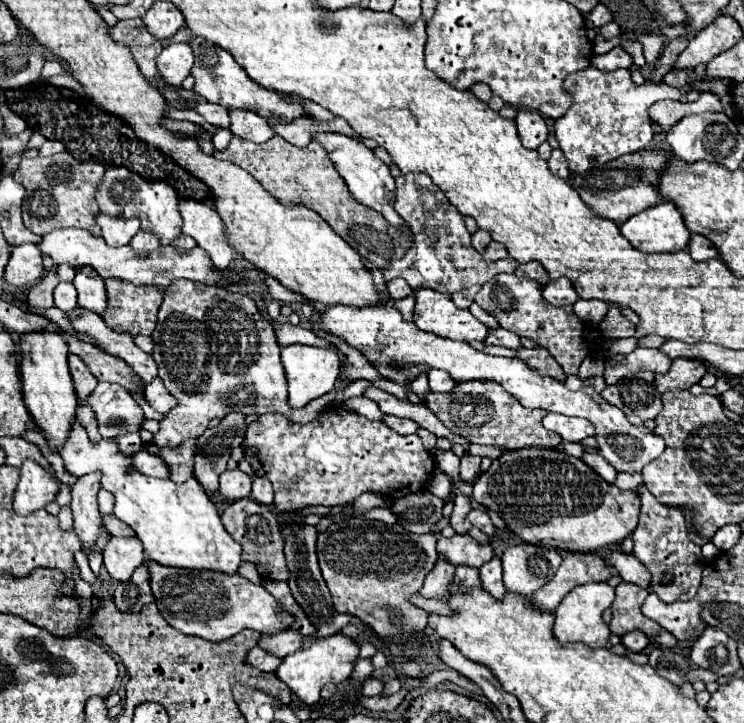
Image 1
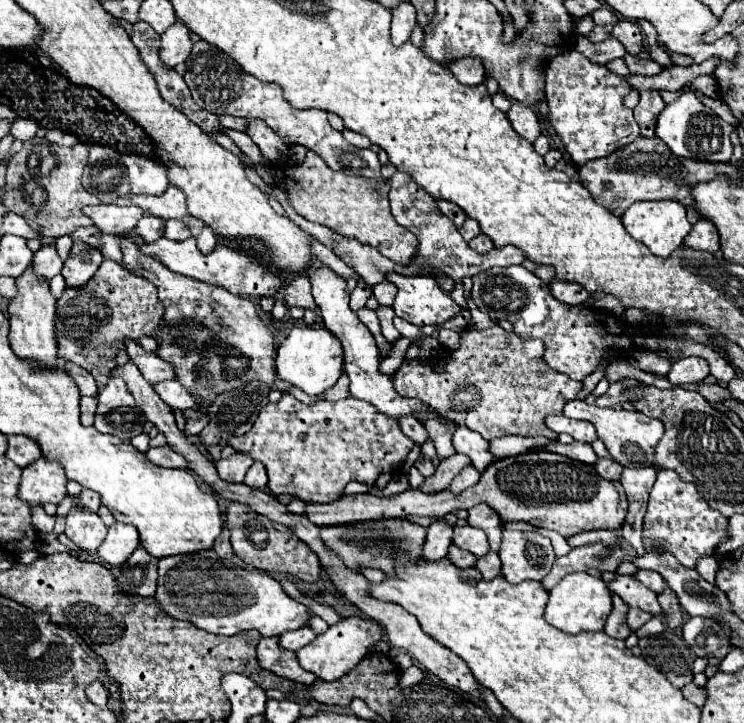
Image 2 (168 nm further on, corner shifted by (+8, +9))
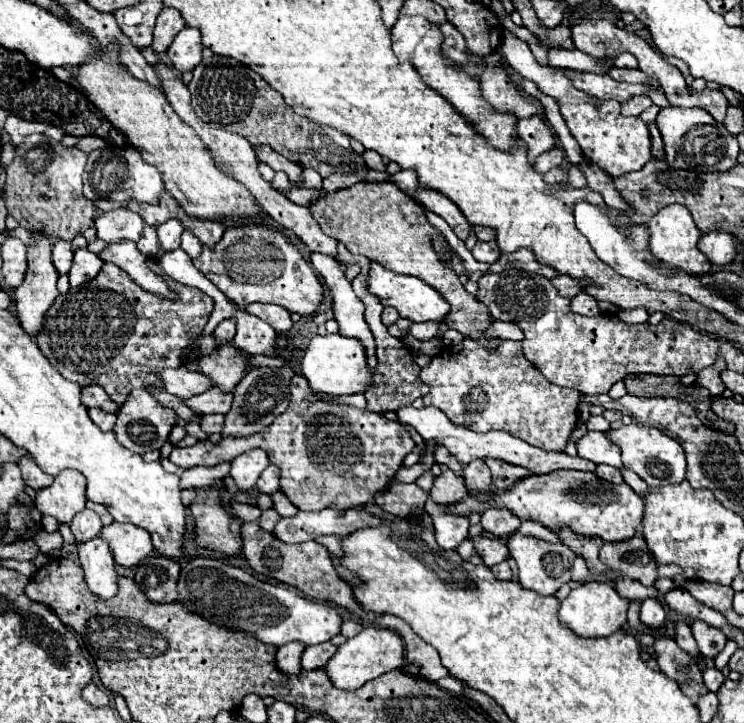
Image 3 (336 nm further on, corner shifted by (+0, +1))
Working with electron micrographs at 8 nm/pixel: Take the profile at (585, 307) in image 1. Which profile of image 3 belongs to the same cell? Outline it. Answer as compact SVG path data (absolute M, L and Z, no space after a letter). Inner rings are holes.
M630 309L630 311L618 311L618 317L626 323L644 323L648 321L648 313L644 309Z

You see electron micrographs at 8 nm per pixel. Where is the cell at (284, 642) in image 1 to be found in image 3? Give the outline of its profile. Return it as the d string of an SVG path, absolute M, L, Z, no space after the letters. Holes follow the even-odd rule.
M330 641L318 643L318 645L308 645L302 653L302 667L304 669L322 669L334 651L336 651L336 645L332 645Z

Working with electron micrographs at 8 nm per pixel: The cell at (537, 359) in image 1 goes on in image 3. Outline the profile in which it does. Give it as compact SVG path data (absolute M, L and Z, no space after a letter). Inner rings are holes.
M464 337L458 345L448 345L440 355L420 369L420 381L430 387L422 397L424 405L434 405L444 411L452 423L466 425L472 431L506 431L514 437L524 439L528 445L540 447L544 451L564 451L566 443L576 429L578 403L582 393L570 387L552 385L548 379L522 355L522 341L500 341L496 349L482 347L476 339Z

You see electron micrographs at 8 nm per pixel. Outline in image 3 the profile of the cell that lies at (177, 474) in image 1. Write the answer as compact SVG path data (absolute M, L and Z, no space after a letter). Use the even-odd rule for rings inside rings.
M204 415L200 421L200 427L204 433L212 435L212 433L220 433L224 425L224 415Z

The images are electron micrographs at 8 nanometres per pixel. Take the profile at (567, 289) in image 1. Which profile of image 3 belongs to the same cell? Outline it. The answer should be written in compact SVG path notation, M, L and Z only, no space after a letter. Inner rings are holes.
M578 293L570 299L570 311L578 315L598 315L598 301L586 293Z

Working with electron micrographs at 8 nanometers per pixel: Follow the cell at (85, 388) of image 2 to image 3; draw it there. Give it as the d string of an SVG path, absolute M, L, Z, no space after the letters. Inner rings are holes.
M88 385L82 389L82 403L86 407L100 407L108 413L116 413L118 405L106 395L106 391L100 385Z

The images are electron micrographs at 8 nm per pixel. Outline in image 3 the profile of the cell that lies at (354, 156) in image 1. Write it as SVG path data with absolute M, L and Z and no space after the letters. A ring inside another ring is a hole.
M218 55L204 57L192 73L194 77L188 83L188 89L192 93L192 107L202 121L210 125L220 125L220 129L224 131L242 135L252 145L268 143L274 151L278 151L292 163L298 163L302 167L312 167L322 177L328 177L332 173L348 175L356 173L358 169L364 169L366 171L364 181L368 183L382 183L390 179L386 171L370 169L364 163L362 155L350 147L348 135L328 125L318 125L308 121L306 117L296 115L284 103L278 91L274 91L258 73L250 71L246 65L238 63L236 59L218 57Z

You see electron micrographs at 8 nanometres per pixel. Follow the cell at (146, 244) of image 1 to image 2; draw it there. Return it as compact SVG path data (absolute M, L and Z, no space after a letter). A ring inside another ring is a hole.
M144 215L140 219L136 231L140 233L140 237L144 241L158 241L164 235L164 219L152 217L152 215Z

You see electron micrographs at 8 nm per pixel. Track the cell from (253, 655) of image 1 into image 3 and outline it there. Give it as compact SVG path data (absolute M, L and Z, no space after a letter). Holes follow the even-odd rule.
M288 643L278 647L276 653L276 667L284 675L300 675L302 665L300 665L300 653L304 651L304 643Z

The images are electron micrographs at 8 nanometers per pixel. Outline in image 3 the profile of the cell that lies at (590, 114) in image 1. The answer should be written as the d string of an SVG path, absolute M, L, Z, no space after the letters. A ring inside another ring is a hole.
M504 31L504 41L502 41L502 45L500 45L498 51L506 57L506 63L508 63L512 69L516 69L522 77L534 81L542 93L546 93L546 95L550 95L550 97L554 97L554 99L558 101L560 113L562 113L562 117L564 117L564 121L566 121L566 125L568 125L572 137L578 141L578 145L580 145L582 155L584 155L586 161L598 165L598 167L600 167L602 171L606 171L610 177L618 177L618 175L628 173L628 171L638 171L638 169L642 169L642 167L650 161L650 157L652 157L652 155L650 155L650 133L648 133L646 123L644 123L640 117L624 117L624 115L620 113L622 105L620 105L618 101L612 101L612 99L604 99L604 101L602 101L602 99L596 99L596 97L592 97L592 95L580 91L580 89L576 89L574 83L572 83L572 79L566 75L566 69L562 69L562 67L540 67L540 65L536 63L534 55L532 55L528 43L520 41L518 37L514 37L514 35L508 33L508 31Z

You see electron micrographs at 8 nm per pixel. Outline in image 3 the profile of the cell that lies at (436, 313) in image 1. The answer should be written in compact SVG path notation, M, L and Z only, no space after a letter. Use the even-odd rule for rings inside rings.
M378 263L370 265L370 273L368 273L368 289L372 289L372 293L382 301L382 305L392 305L398 309L400 317L410 319L414 323L424 323L424 321L436 321L442 323L446 319L446 315L450 313L450 305L448 301L428 283L424 283L418 277L412 275L400 275L394 273L390 269L384 269Z

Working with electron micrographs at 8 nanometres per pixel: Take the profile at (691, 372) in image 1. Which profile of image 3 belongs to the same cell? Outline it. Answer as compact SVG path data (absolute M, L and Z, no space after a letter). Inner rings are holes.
M718 359L714 365L702 369L702 371L696 375L696 383L694 383L694 385L706 387L714 397L716 397L716 395L722 395L722 391L724 391L724 383L720 381L720 371L722 371L722 369L726 369L726 365L724 365L724 361Z

